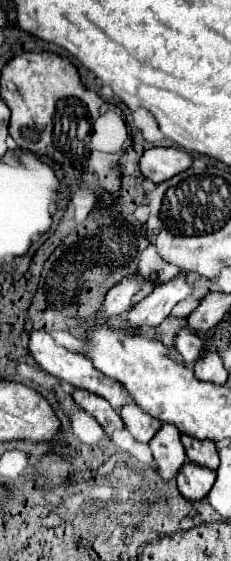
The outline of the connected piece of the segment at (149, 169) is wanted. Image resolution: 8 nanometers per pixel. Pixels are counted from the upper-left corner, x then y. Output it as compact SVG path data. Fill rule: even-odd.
M152 147L144 151L140 159L140 171L146 179L154 183L162 183L192 165L192 157L180 149L166 149L166 147Z

